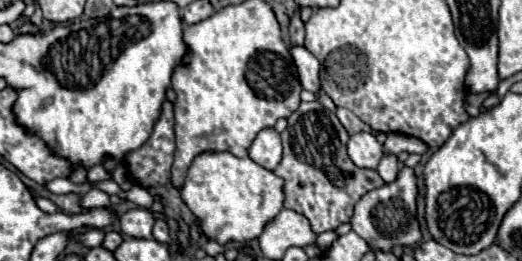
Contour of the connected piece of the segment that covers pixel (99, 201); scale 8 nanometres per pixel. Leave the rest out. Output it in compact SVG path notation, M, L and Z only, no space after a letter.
M92 188L80 199L80 205L85 208L108 207L110 205L110 196L96 188Z

